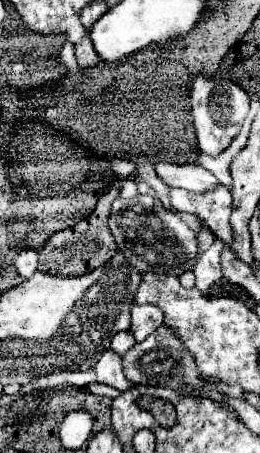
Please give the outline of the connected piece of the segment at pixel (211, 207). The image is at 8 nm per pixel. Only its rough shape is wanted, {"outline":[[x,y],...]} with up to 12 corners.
{"outline":[[170,189],[174,211],[186,211],[232,245],[232,197]]}

